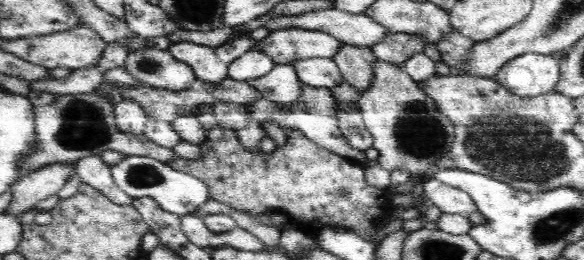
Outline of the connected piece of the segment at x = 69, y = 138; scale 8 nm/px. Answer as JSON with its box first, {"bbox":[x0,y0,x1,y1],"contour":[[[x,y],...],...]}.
{"bbox":[19,93,178,181],"contour":[[[92,93],[60,95],[52,104],[36,106],[35,126],[38,127],[39,149],[22,160],[19,181],[24,175],[43,166],[79,161],[87,156],[98,156],[106,150],[114,150],[132,156],[149,156],[163,163],[178,158],[171,148],[165,148],[141,136],[124,135],[115,123],[114,103]]]}

